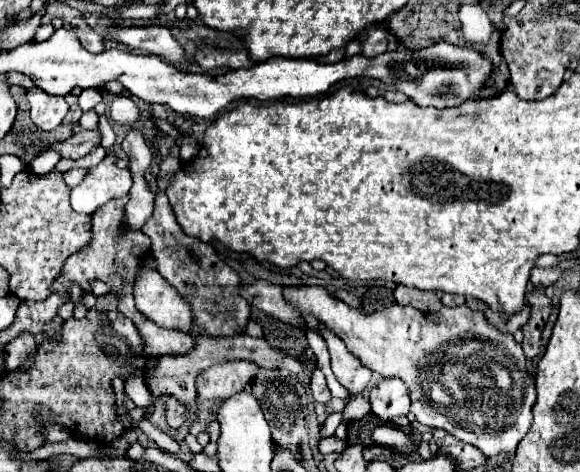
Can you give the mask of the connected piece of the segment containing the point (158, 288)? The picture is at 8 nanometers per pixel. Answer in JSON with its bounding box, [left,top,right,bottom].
[134,268,192,332]

